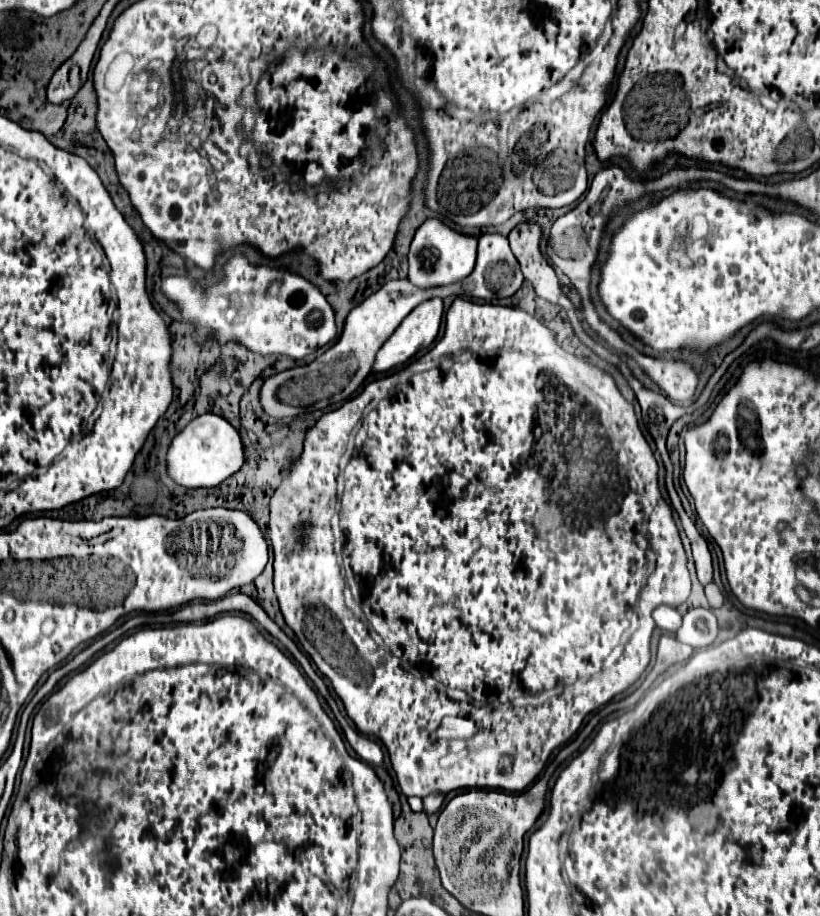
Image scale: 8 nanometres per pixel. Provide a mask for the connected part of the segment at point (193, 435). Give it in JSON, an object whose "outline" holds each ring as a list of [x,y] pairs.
{"outline":[[[205,413],[195,417],[183,431],[179,431],[167,451],[167,473],[169,477],[187,489],[217,487],[229,475],[237,473],[243,465],[243,445],[237,429],[223,417]]]}

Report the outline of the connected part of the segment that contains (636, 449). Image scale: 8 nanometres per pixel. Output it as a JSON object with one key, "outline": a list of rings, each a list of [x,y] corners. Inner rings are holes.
{"outline":[[[457,297],[457,298],[456,298],[456,299],[455,299],[455,300],[454,300],[454,301],[453,301],[453,303],[452,303],[452,305],[451,305],[451,309],[449,309],[449,311],[447,311],[447,313],[446,313],[446,316],[445,316],[445,317],[446,317],[446,327],[445,327],[445,333],[443,333],[443,337],[441,337],[441,341],[439,341],[439,343],[437,343],[437,345],[435,345],[435,347],[433,347],[433,349],[431,349],[431,351],[429,351],[429,353],[427,353],[427,355],[423,355],[423,357],[421,357],[421,359],[417,359],[417,361],[413,361],[413,363],[411,363],[411,365],[407,365],[407,367],[405,367],[405,369],[401,369],[401,371],[399,371],[399,373],[395,373],[395,375],[394,375],[394,374],[392,374],[392,375],[389,375],[389,376],[391,376],[391,377],[389,377],[389,376],[387,376],[387,379],[383,379],[383,378],[382,378],[382,379],[379,379],[379,380],[376,380],[376,381],[373,381],[373,382],[371,382],[371,383],[369,383],[369,384],[368,384],[368,385],[367,385],[367,387],[365,387],[365,389],[363,389],[363,391],[361,391],[361,393],[359,393],[359,395],[357,395],[357,397],[353,397],[353,399],[349,399],[349,401],[345,401],[345,403],[343,403],[343,405],[341,405],[341,407],[339,407],[339,409],[337,409],[337,411],[329,411],[329,413],[325,413],[325,415],[323,415],[323,417],[321,417],[321,419],[319,419],[319,421],[317,421],[317,423],[315,423],[315,425],[313,425],[313,427],[311,427],[311,429],[309,429],[309,431],[307,431],[307,435],[305,435],[305,443],[303,443],[303,455],[301,455],[301,459],[299,459],[299,461],[297,461],[297,463],[295,463],[295,465],[293,465],[293,467],[291,467],[291,471],[289,471],[289,475],[287,475],[287,477],[285,477],[285,479],[283,479],[283,483],[281,483],[281,485],[279,485],[279,487],[277,487],[277,491],[275,491],[275,493],[273,493],[273,497],[271,497],[271,507],[269,507],[269,509],[271,509],[271,519],[269,519],[269,539],[271,539],[271,547],[273,547],[273,557],[275,557],[275,563],[273,563],[273,567],[275,567],[275,595],[277,595],[277,599],[279,599],[279,607],[281,607],[281,613],[283,613],[283,617],[285,617],[285,623],[287,623],[287,625],[289,625],[289,627],[291,627],[291,629],[293,629],[293,633],[295,633],[295,635],[297,635],[297,639],[299,639],[299,643],[301,643],[301,647],[303,647],[303,651],[305,651],[305,653],[307,653],[307,655],[309,655],[309,657],[311,657],[311,659],[313,659],[313,661],[315,661],[315,665],[317,665],[317,669],[319,669],[319,671],[321,671],[321,673],[323,673],[323,675],[325,675],[325,677],[327,677],[327,679],[329,679],[329,681],[331,681],[331,685],[333,685],[333,689],[335,689],[335,693],[337,693],[337,695],[339,695],[339,697],[341,697],[341,701],[343,701],[343,705],[345,705],[345,711],[347,711],[347,715],[349,715],[349,717],[351,717],[351,719],[353,719],[353,721],[355,721],[355,725],[357,725],[357,729],[359,729],[359,731],[361,731],[361,733],[367,733],[367,735],[375,735],[375,737],[379,737],[379,739],[381,739],[381,741],[383,741],[383,745],[385,745],[385,747],[387,747],[387,751],[389,751],[389,757],[391,757],[391,765],[393,765],[393,769],[395,769],[395,773],[397,773],[397,781],[399,781],[399,787],[401,787],[401,791],[403,791],[403,793],[405,793],[405,795],[407,795],[407,797],[411,797],[411,795],[417,795],[417,797],[425,797],[425,795],[429,795],[429,793],[433,793],[433,791],[439,791],[439,793],[449,793],[449,791],[453,791],[453,789],[467,789],[467,787],[477,787],[477,789],[494,789],[494,790],[501,790],[501,791],[524,791],[524,790],[525,790],[525,789],[527,789],[527,788],[528,788],[528,787],[529,787],[529,785],[530,785],[530,784],[531,784],[531,783],[533,783],[533,782],[534,782],[534,781],[535,781],[535,779],[536,779],[536,778],[537,778],[537,777],[538,777],[538,776],[539,776],[539,775],[540,775],[540,773],[541,773],[541,772],[542,772],[542,771],[543,771],[543,769],[544,769],[544,768],[545,768],[545,766],[546,766],[546,764],[545,764],[545,763],[547,763],[547,759],[549,759],[549,755],[551,755],[551,751],[553,751],[553,749],[555,749],[555,747],[561,747],[561,746],[563,746],[563,745],[564,745],[564,744],[566,744],[566,743],[567,743],[567,742],[568,742],[568,741],[569,741],[569,740],[570,740],[570,739],[571,739],[571,738],[572,738],[572,737],[573,737],[573,736],[574,736],[574,735],[575,735],[575,734],[576,734],[576,733],[577,733],[577,732],[578,732],[578,730],[579,730],[579,728],[580,728],[580,727],[581,727],[581,723],[583,723],[583,719],[585,719],[585,717],[587,717],[587,715],[589,715],[589,713],[591,713],[591,711],[595,711],[595,709],[599,709],[599,707],[601,707],[601,705],[605,705],[605,703],[607,703],[607,701],[611,701],[611,699],[613,699],[613,697],[615,697],[615,695],[619,695],[619,693],[623,693],[623,691],[625,691],[625,689],[627,689],[627,687],[631,687],[631,685],[633,685],[633,683],[635,683],[635,681],[637,681],[637,679],[639,679],[639,677],[641,677],[641,673],[643,673],[643,671],[645,671],[645,667],[647,667],[647,665],[649,665],[649,662],[650,662],[650,659],[651,659],[651,655],[649,655],[649,639],[651,639],[651,633],[653,633],[653,632],[654,632],[654,630],[655,630],[655,628],[656,628],[656,623],[655,623],[655,621],[653,621],[653,617],[651,617],[651,611],[653,611],[653,609],[655,609],[655,607],[659,607],[659,605],[671,605],[671,607],[677,607],[677,605],[679,605],[679,603],[683,603],[683,601],[685,601],[685,599],[687,599],[687,597],[689,597],[689,591],[691,591],[691,579],[689,579],[689,571],[687,571],[687,559],[685,559],[685,551],[683,551],[683,545],[681,545],[681,539],[679,539],[679,531],[677,531],[677,525],[675,525],[675,521],[673,521],[673,515],[671,515],[671,507],[669,507],[669,505],[667,505],[667,503],[665,503],[665,501],[663,501],[663,497],[661,497],[661,493],[659,493],[659,485],[657,485],[657,461],[655,461],[655,457],[653,457],[653,453],[651,453],[651,449],[649,449],[649,445],[647,445],[647,441],[645,441],[645,437],[643,437],[643,433],[641,433],[641,429],[639,429],[639,425],[637,425],[637,417],[635,417],[635,413],[633,413],[633,407],[631,407],[631,403],[627,403],[627,401],[625,401],[625,399],[623,399],[623,395],[621,395],[621,393],[619,393],[619,389],[617,389],[617,387],[615,387],[615,381],[613,381],[613,379],[611,379],[611,377],[609,377],[609,375],[607,375],[607,373],[603,373],[603,371],[599,371],[599,369],[597,369],[597,367],[595,367],[595,365],[589,365],[589,363],[587,363],[587,361],[581,361],[581,359],[577,359],[577,357],[575,357],[575,355],[569,355],[569,353],[565,353],[565,351],[563,351],[563,349],[561,349],[561,347],[559,347],[559,345],[557,345],[557,341],[555,341],[555,339],[553,339],[553,335],[551,335],[551,331],[549,331],[549,329],[547,329],[547,327],[545,327],[545,325],[541,325],[541,323],[539,323],[539,321],[537,321],[537,319],[535,319],[535,317],[531,317],[531,315],[529,315],[529,313],[525,313],[525,311],[523,311],[523,309],[513,309],[513,307],[503,307],[503,305],[489,305],[489,303],[474,303],[474,302],[471,302],[471,301],[468,301],[468,300],[465,300],[465,299],[463,299],[463,298],[462,298],[462,297]],[[351,438],[353,438],[353,439],[354,439],[354,445],[355,445],[355,450],[354,450],[354,451],[353,451],[353,454],[352,454],[352,455],[351,455],[351,459],[350,459],[350,460],[349,460],[349,463],[347,463],[347,466],[346,466],[346,467],[345,467],[345,468],[344,468],[344,470],[342,470],[342,471],[340,471],[340,472],[339,472],[339,461],[340,461],[340,463],[341,463],[341,462],[342,462],[342,458],[341,458],[341,457],[343,457],[343,456],[345,456],[345,454],[346,454],[346,452],[345,452],[345,449],[346,449],[346,451],[347,451],[347,448],[348,448],[348,443],[349,443],[349,440],[350,440],[350,439],[351,439]],[[338,478],[344,478],[344,479],[345,479],[345,493],[342,493],[342,495],[341,495],[341,496],[340,496],[340,497],[337,497],[337,481],[335,481],[335,479],[338,479]],[[339,553],[341,553],[341,554],[342,554],[342,558],[343,558],[343,559],[342,559],[342,563],[343,563],[343,566],[344,566],[344,568],[345,568],[345,570],[346,570],[346,577],[345,577],[345,578],[344,578],[344,577],[343,577],[343,574],[342,574],[342,573],[339,573],[339,567],[340,567],[340,570],[341,570],[341,561],[340,561],[340,560],[339,560],[339,558],[338,558],[338,554],[339,554]],[[341,575],[342,575],[342,577],[343,577],[343,579],[344,579],[344,582],[345,582],[345,589],[346,589],[346,588],[349,588],[349,589],[350,589],[350,591],[351,591],[351,594],[352,594],[352,596],[353,596],[353,598],[354,598],[354,600],[355,600],[355,601],[356,601],[356,604],[357,604],[357,606],[358,606],[358,607],[356,607],[356,610],[357,610],[357,611],[358,611],[358,612],[356,612],[356,614],[355,614],[355,613],[353,613],[353,611],[349,611],[349,609],[347,609],[347,605],[346,605],[346,603],[345,603],[345,599],[343,599],[343,595],[344,595],[344,593],[343,593],[343,579],[341,579]],[[359,619],[360,619],[360,621],[362,621],[362,620],[364,620],[364,622],[363,622],[363,623],[353,623],[353,625],[355,625],[355,627],[357,627],[357,631],[363,631],[363,633],[361,633],[361,635],[351,635],[351,623],[349,623],[349,621],[359,621]],[[407,665],[411,665],[411,666],[412,666],[412,668],[411,668],[411,671],[412,671],[412,673],[413,673],[413,674],[414,674],[414,675],[407,675]],[[446,690],[462,690],[462,691],[467,691],[467,694],[468,694],[468,696],[469,696],[469,698],[470,698],[470,702],[469,702],[469,703],[468,703],[468,702],[456,702],[456,703],[457,703],[457,704],[458,704],[458,706],[459,706],[459,710],[461,710],[461,711],[465,711],[465,712],[466,712],[466,713],[467,713],[467,715],[470,715],[470,714],[472,714],[472,713],[474,713],[474,712],[475,712],[475,716],[473,716],[473,718],[472,718],[472,719],[473,719],[473,720],[474,720],[474,721],[475,721],[475,723],[476,723],[476,724],[477,724],[477,725],[478,725],[478,726],[479,726],[479,732],[477,732],[477,733],[476,733],[476,734],[475,734],[475,736],[473,736],[473,737],[471,737],[471,738],[470,738],[470,739],[464,739],[464,740],[447,740],[447,741],[445,741],[445,739],[433,739],[433,733],[435,733],[435,731],[437,731],[437,729],[439,729],[439,725],[441,725],[441,719],[443,719],[443,717],[445,717],[445,715],[449,715],[449,714],[451,714],[451,715],[454,715],[454,714],[455,714],[455,713],[456,713],[456,715],[457,715],[457,716],[460,716],[460,717],[461,717],[461,711],[456,711],[456,708],[455,708],[455,707],[456,707],[456,705],[455,705],[455,702],[454,702],[454,701],[458,701],[458,700],[452,700],[452,705],[451,705],[451,699],[450,699],[450,698],[449,698],[449,697],[447,697],[447,693],[446,693]],[[475,699],[477,699],[477,701],[491,701],[491,699],[499,699],[499,701],[501,701],[501,703],[515,703],[515,704],[510,704],[510,706],[502,706],[502,710],[495,710],[495,708],[494,708],[494,705],[491,705],[491,706],[490,706],[490,705],[488,705],[488,706],[487,706],[487,708],[486,708],[486,710],[480,710],[480,707],[473,707],[473,706],[472,706],[472,705],[474,705],[474,706],[475,706]]]}

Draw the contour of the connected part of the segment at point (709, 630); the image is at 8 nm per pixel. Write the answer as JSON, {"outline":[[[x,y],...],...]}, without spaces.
{"outline":[[[691,609],[683,615],[683,625],[677,631],[677,639],[699,649],[707,647],[717,637],[717,619],[711,609]]]}

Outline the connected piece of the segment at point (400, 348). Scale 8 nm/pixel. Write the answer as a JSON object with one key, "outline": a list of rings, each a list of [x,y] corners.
{"outline":[[[429,299],[427,303],[421,303],[415,311],[411,311],[411,315],[407,315],[401,321],[401,325],[377,351],[373,371],[383,373],[393,367],[405,365],[423,345],[429,347],[439,333],[441,317],[443,317],[441,299]]]}

